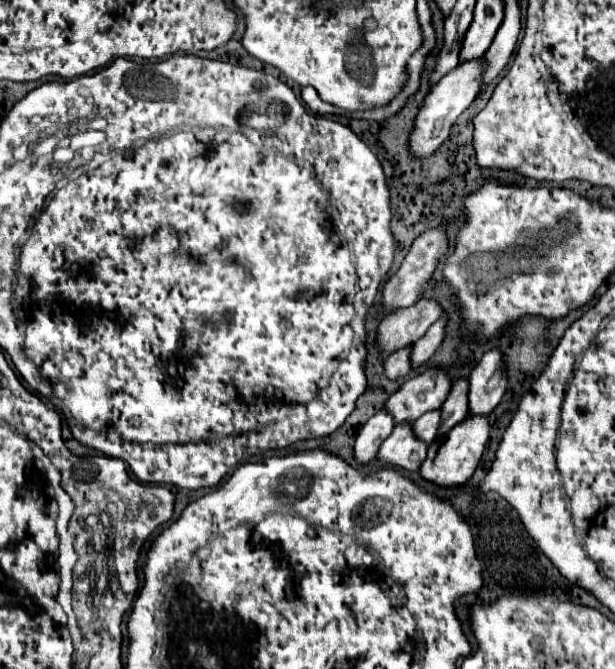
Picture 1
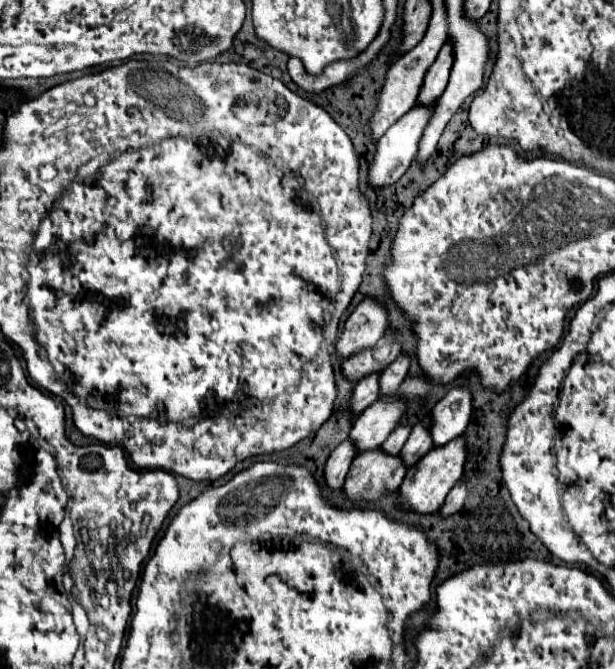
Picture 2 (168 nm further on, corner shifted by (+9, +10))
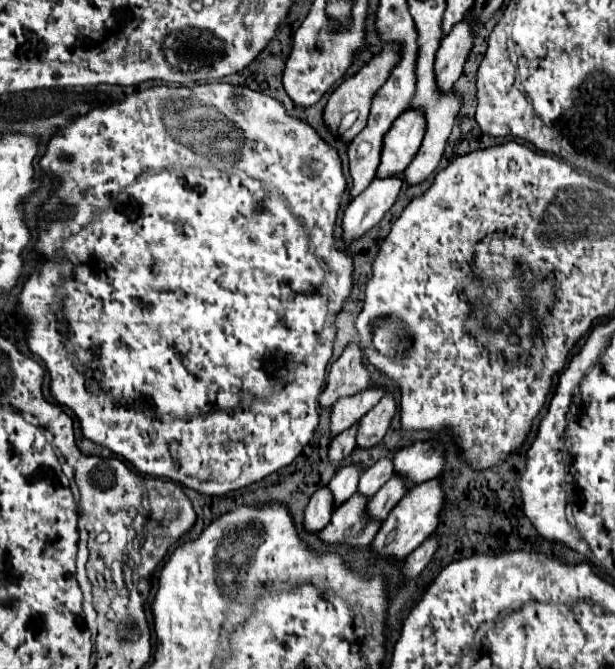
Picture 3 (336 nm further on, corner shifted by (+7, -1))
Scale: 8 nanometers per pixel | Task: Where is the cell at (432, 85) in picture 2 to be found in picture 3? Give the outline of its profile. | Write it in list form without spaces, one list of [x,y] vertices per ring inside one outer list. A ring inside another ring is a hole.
[[[417,108],[405,110],[393,122],[391,130],[385,134],[377,176],[403,174],[403,170],[407,168],[407,164],[411,162],[411,158],[421,146],[425,128],[427,128],[427,120],[421,110]]]

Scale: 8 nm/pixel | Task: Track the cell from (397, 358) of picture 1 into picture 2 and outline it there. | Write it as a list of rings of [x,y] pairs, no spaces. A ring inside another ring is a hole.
[[[369,375],[367,379],[363,379],[363,383],[357,383],[349,403],[351,417],[357,419],[371,403],[377,401],[377,395],[379,395],[379,375]]]

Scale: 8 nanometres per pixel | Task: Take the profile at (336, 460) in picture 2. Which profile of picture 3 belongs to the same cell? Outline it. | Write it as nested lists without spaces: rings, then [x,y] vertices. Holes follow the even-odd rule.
[[[327,486],[319,488],[311,496],[311,500],[309,500],[307,508],[305,508],[305,520],[303,520],[305,528],[311,530],[311,532],[319,532],[321,528],[327,526],[333,510],[335,510],[335,502],[333,502],[331,490]]]

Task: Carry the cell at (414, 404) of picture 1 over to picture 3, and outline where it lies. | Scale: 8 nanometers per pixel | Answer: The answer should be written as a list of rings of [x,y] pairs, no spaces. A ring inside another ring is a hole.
[[[349,464],[349,466],[341,466],[337,470],[337,474],[333,476],[333,480],[329,482],[329,490],[333,492],[335,498],[335,506],[339,506],[341,502],[345,502],[353,492],[357,492],[357,482],[363,474],[361,464]]]

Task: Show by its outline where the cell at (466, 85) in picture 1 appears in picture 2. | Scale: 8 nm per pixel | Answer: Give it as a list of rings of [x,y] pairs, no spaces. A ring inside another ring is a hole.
[[[413,107],[411,111],[407,111],[407,115],[403,115],[403,119],[399,119],[393,127],[387,129],[383,139],[379,139],[377,153],[369,165],[369,179],[367,179],[373,189],[393,185],[409,169],[409,165],[415,159],[415,147],[419,143],[419,135],[423,133],[427,119],[431,117],[431,111],[433,111],[433,107]]]

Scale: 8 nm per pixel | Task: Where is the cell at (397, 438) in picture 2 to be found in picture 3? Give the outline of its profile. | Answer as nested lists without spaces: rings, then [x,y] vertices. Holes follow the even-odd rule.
[[[381,458],[363,472],[359,480],[359,492],[371,498],[391,476],[393,476],[393,458]]]

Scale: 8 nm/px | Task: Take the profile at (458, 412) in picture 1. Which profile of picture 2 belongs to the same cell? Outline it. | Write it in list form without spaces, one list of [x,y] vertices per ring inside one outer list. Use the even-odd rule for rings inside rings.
[[[427,417],[411,429],[411,435],[399,453],[399,459],[403,461],[403,465],[407,469],[413,467],[423,455],[427,455],[431,451],[431,437],[427,435],[427,431],[423,431],[425,421],[427,421]]]

